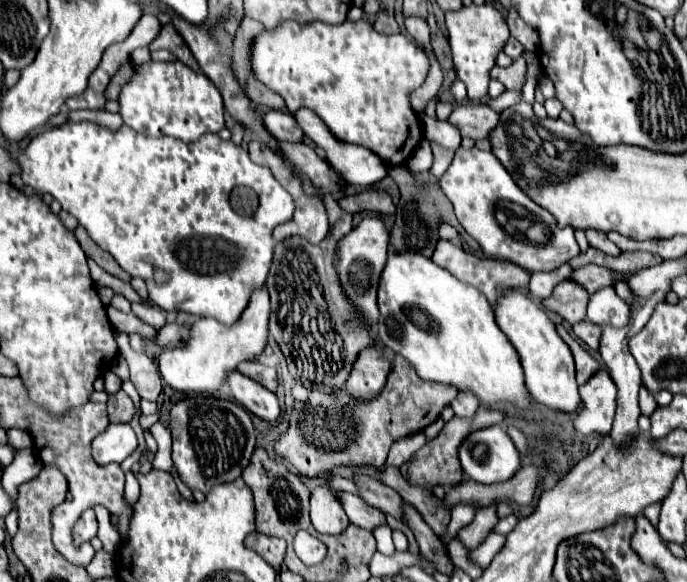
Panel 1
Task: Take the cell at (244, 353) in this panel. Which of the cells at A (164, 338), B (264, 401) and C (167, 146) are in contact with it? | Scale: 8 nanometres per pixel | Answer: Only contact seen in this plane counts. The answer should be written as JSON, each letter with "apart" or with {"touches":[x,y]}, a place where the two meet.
{"A":{"touches":[171,346]},"B":{"touches":[226,375]},"C":{"touches":[241,313]}}

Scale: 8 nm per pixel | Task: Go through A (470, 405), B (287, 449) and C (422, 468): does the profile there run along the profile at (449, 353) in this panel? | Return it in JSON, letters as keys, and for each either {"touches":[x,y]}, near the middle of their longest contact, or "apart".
{"A":{"touches":[473,394]},"B":{"touches":[424,378]},"C":{"touches":[489,406]}}

